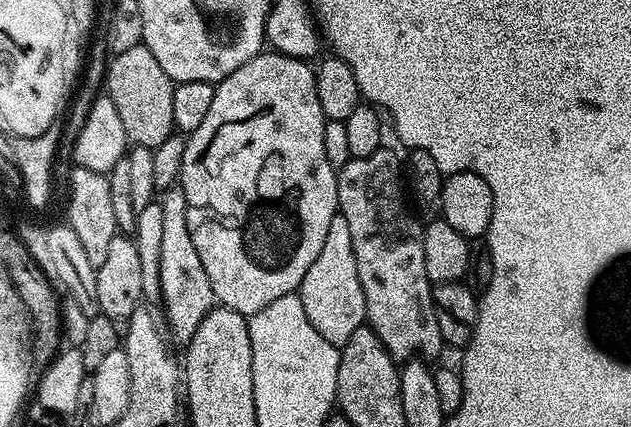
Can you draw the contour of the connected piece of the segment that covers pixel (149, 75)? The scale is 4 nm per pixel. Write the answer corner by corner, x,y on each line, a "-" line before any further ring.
142,44
129,48
126,52
114,55
107,64
105,79
106,97
113,100
113,108
117,108
117,116
121,116
121,128
125,128
125,136
131,146
144,146
155,150
175,130
173,120
173,92
176,83
157,64
157,56
149,52

